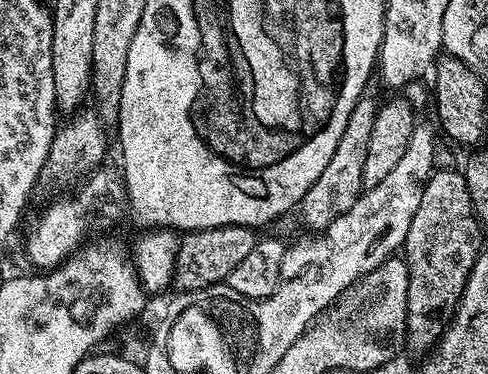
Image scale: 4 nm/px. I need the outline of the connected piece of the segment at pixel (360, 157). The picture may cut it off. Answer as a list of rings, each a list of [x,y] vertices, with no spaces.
[[[376,84],[366,85],[365,90],[359,95],[355,107],[351,107],[351,115],[347,119],[347,127],[343,127],[343,135],[339,135],[339,143],[335,143],[335,155],[323,167],[319,179],[311,183],[307,195],[302,199],[299,206],[299,214],[313,231],[325,229],[335,219],[351,207],[361,198],[366,188],[363,183],[363,167],[367,164],[367,147],[371,144],[371,131],[375,127],[375,115],[382,107],[382,102],[377,101]]]

